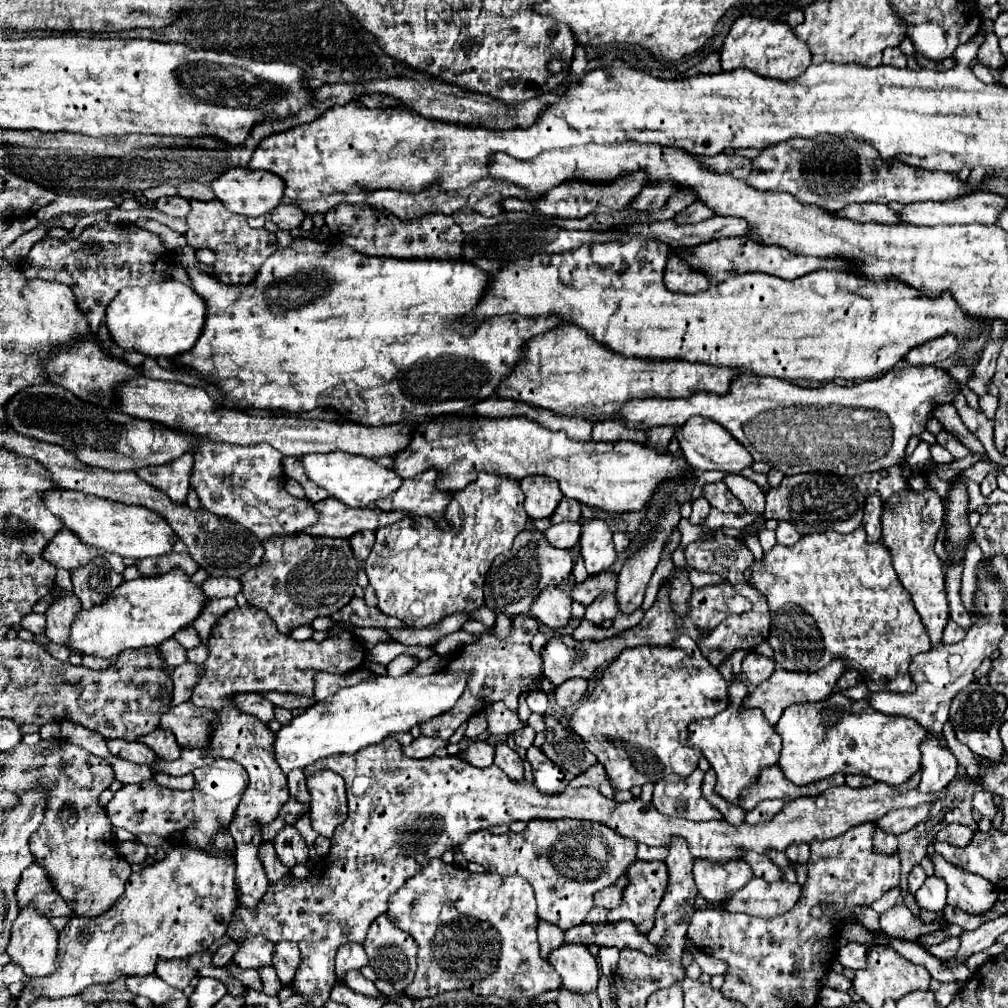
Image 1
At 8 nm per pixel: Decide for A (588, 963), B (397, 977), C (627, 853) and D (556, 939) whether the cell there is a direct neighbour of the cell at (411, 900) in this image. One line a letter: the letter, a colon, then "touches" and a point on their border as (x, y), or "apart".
A: touches (555, 970)
B: touches (415, 942)
C: touches (526, 881)
D: touches (538, 942)

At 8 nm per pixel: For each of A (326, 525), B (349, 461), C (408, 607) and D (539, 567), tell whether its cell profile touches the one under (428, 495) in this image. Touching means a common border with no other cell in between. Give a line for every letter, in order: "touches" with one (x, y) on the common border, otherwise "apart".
A: touches (392, 510)
B: touches (389, 495)
C: touches (445, 511)
D: apart

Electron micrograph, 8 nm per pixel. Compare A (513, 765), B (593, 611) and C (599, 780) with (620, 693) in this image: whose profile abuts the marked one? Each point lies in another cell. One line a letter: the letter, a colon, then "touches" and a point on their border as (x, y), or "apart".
A: apart
B: apart
C: touches (607, 775)

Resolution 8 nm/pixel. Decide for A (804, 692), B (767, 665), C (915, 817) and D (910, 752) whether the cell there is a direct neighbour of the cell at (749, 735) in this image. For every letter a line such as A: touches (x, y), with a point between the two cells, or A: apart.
A: touches (753, 710)
B: touches (745, 682)
C: apart
D: touches (781, 743)

